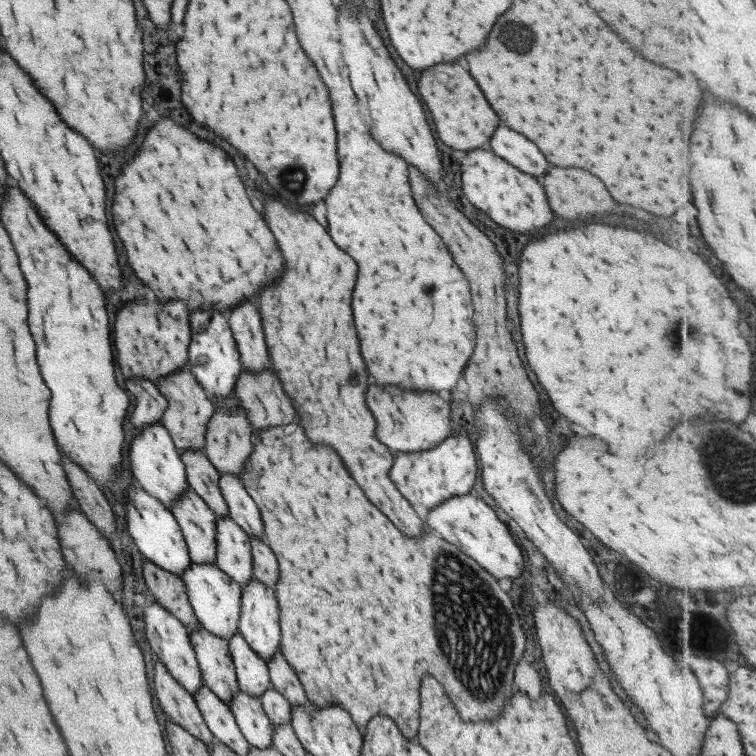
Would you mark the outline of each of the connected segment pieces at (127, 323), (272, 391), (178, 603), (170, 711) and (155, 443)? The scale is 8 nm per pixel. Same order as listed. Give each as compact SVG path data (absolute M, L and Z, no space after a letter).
M176 300L170 304L132 304L132 308L122 308L116 316L114 346L124 378L137 376L147 378L156 384L159 378L187 366L193 328L190 325L190 314L186 304Z
M272 368L262 372L242 370L235 384L235 396L239 399L241 406L246 409L247 419L250 421L254 433L290 424L296 420L296 410L290 402L290 397L285 393L276 371Z
M147 559L143 562L142 572L149 596L173 614L189 633L197 630L199 622L192 610L182 577L164 571Z
M155 659L154 690L156 698L164 710L178 726L185 728L192 736L201 740L209 748L216 738L206 726L202 713L197 707L195 698L168 672L165 664Z
M160 420L154 425L140 429L139 432L134 437L130 448L132 476L150 496L159 500L166 508L171 509L173 504L177 502L177 498L181 498L189 488L181 453L174 446L170 433L166 431Z

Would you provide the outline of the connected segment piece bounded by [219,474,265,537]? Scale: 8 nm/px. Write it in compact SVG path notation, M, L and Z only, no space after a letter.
M220 474L219 487L227 502L229 517L238 525L248 537L263 536L265 526L254 499L244 488L238 474Z

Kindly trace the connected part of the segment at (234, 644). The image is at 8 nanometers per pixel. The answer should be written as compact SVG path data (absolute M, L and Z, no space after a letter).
M240 632L229 640L229 651L235 666L239 690L250 696L260 697L272 687L267 661L248 646Z

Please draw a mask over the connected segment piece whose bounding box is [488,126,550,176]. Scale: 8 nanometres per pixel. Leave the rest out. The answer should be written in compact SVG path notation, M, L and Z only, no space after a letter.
M498 126L490 138L488 148L492 148L506 162L514 164L518 170L532 176L544 176L544 172L550 168L534 142L506 126Z

